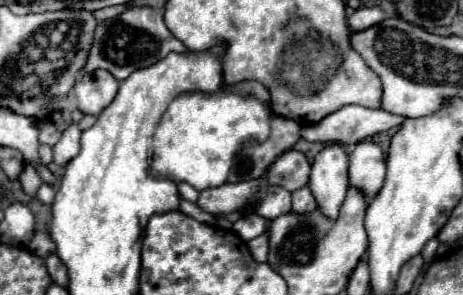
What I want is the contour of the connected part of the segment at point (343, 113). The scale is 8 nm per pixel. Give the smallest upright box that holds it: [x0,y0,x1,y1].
[302,105,402,145]

